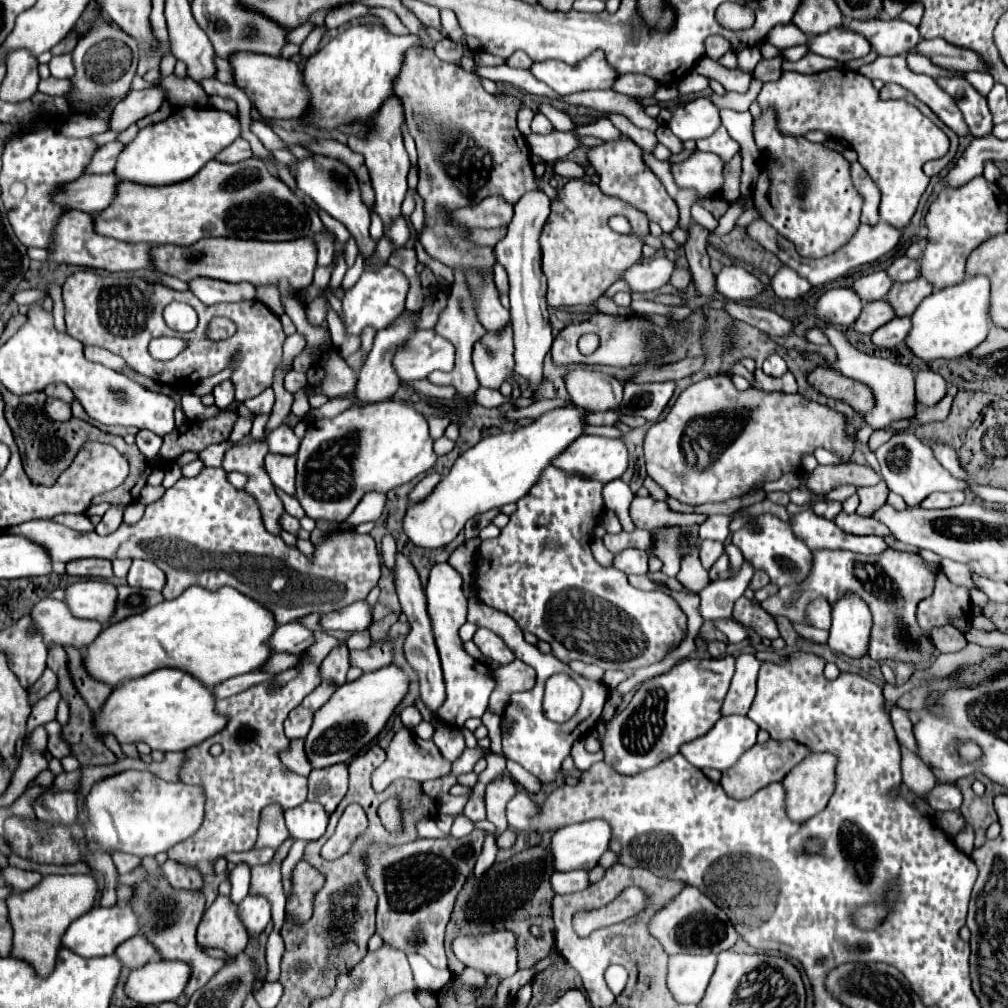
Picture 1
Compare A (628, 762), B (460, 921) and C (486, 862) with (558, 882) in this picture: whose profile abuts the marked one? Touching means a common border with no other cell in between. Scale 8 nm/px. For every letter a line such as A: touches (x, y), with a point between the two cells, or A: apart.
A: apart
B: touches (551, 883)
C: apart

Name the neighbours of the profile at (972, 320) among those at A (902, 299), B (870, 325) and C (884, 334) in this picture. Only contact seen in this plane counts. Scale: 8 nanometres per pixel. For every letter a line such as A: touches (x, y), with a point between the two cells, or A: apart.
A: touches (921, 301)
B: apart
C: touches (910, 330)

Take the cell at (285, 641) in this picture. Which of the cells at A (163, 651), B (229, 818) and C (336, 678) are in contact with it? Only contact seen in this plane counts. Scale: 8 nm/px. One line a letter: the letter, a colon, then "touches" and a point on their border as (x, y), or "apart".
A: touches (271, 637)
B: touches (313, 643)
C: apart

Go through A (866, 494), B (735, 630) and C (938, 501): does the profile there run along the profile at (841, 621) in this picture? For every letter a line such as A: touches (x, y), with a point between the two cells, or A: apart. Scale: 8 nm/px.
A: apart
B: apart
C: apart

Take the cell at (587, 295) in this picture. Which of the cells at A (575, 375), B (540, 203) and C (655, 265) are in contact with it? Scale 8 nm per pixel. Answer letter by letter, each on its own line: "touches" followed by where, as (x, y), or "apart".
A: apart
B: touches (541, 256)
C: touches (628, 268)

